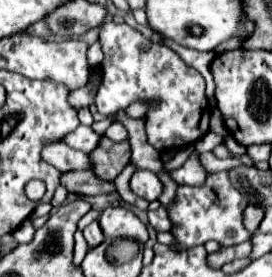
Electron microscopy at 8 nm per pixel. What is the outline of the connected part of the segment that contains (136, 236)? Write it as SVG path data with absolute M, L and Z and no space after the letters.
M108 207L100 213L98 219L102 233L106 237L118 239L118 237L130 237L134 241L144 243L148 239L146 225L126 207Z

